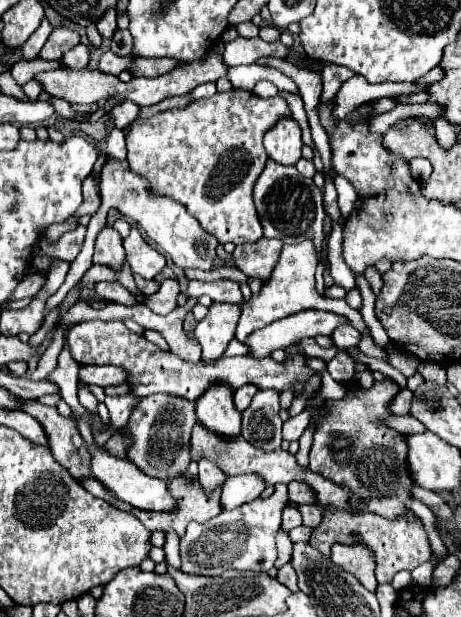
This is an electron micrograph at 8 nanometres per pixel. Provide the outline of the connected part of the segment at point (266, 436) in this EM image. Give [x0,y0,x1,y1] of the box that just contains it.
[242,389,282,451]

